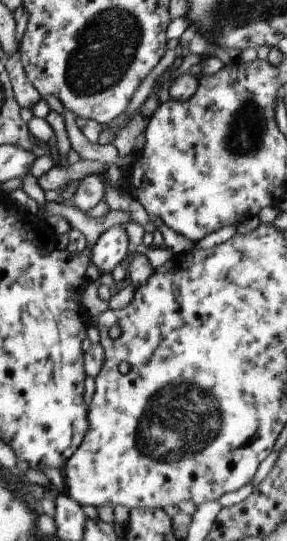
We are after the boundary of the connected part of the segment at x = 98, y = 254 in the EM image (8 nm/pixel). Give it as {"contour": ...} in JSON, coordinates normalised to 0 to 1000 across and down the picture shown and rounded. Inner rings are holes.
{"contour":[[[425,416],[383,418],[331,438],[334,447],[321,455],[310,479],[348,508],[387,505],[408,490],[436,486],[453,449]]]}

